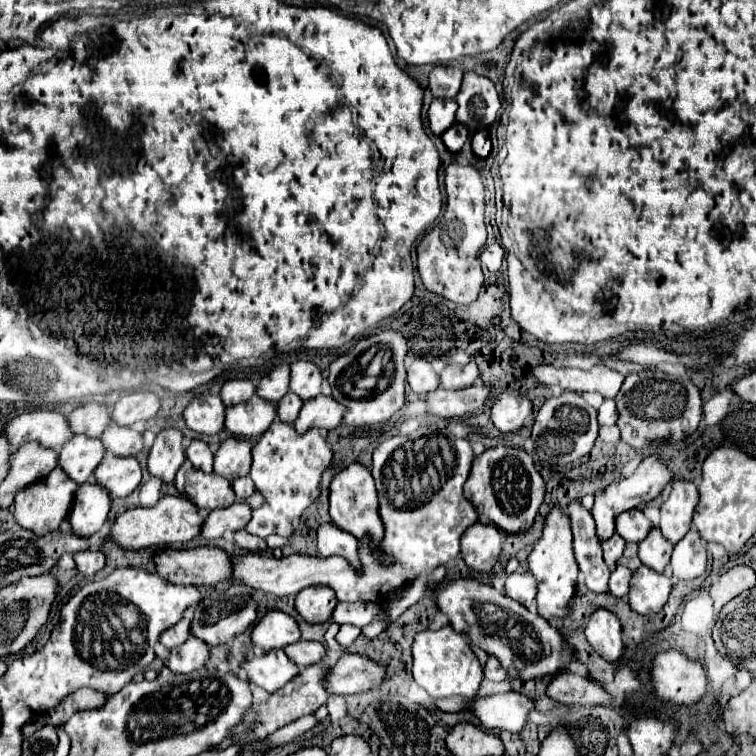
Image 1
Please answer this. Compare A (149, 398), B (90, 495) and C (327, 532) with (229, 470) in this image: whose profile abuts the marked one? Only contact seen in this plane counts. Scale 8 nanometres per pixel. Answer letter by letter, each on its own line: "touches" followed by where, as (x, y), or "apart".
A: apart
B: apart
C: apart

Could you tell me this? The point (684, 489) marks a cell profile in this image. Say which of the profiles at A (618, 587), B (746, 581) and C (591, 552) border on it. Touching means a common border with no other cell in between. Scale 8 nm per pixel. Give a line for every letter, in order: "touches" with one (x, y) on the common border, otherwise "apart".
A: apart
B: apart
C: apart

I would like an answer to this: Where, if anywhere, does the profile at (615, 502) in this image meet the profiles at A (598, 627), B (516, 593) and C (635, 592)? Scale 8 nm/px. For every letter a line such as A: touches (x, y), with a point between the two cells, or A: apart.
A: apart
B: apart
C: apart

